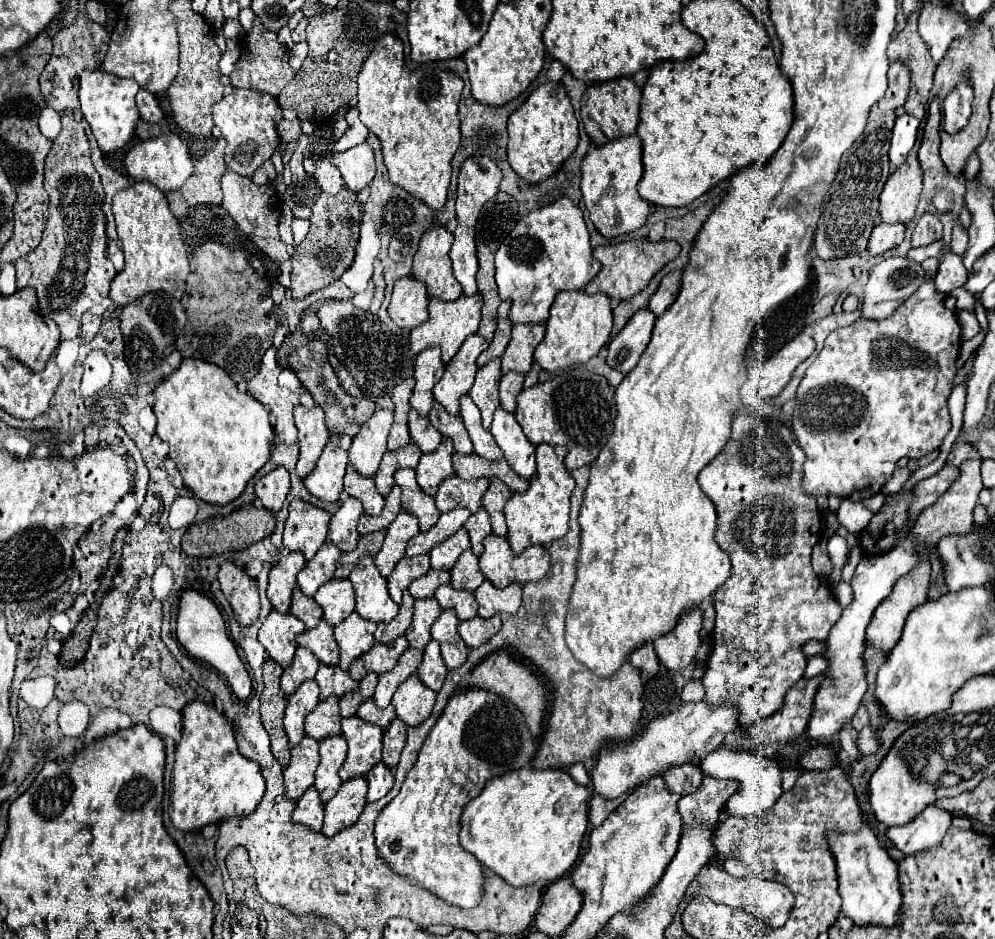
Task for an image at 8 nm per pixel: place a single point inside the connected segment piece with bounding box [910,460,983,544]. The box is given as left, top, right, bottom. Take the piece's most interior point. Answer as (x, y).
(954, 513)

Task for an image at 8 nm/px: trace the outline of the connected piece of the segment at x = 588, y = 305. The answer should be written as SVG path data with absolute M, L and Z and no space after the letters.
M584 290L560 292L546 320L546 336L534 352L534 360L548 372L588 362L608 342L612 330L612 306L604 294L586 294Z

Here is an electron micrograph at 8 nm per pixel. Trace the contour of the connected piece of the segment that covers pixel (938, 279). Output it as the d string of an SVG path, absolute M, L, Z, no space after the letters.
M946 252L944 258L940 260L938 272L934 276L936 290L942 294L950 294L954 288L964 286L966 276L968 276L968 270L964 268L962 258L956 256L954 252Z

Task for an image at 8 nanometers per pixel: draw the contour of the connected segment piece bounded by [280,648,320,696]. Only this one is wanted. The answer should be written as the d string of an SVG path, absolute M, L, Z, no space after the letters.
M298 648L296 650L296 656L290 664L288 670L284 670L282 678L280 678L280 688L286 696L290 696L292 692L296 692L298 684L314 678L316 670L318 670L318 660L316 656L308 650L308 648Z

